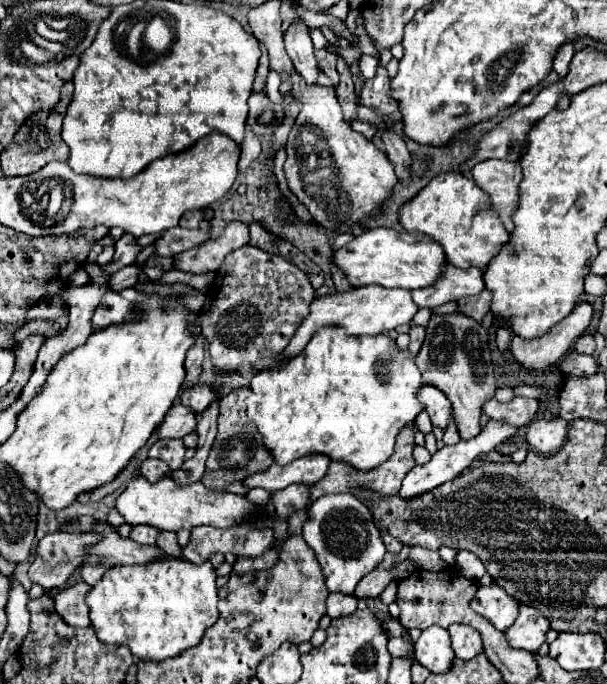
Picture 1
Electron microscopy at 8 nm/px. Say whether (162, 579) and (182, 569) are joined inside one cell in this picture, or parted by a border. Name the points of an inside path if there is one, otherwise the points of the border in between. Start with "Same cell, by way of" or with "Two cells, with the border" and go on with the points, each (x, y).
Same cell, by way of (172, 574)

